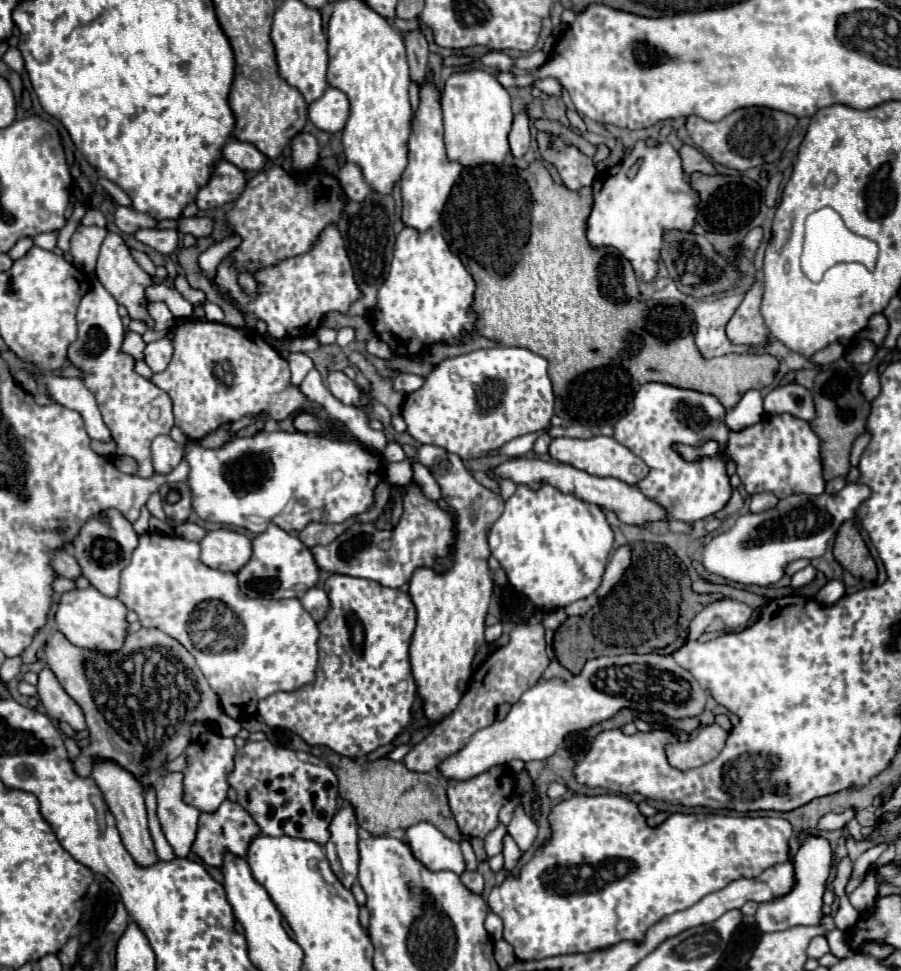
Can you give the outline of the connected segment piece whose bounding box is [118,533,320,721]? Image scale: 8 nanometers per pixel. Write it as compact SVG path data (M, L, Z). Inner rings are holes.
M160 533L140 535L140 543L132 553L130 565L122 571L118 599L138 613L142 627L156 627L180 641L196 659L202 675L220 697L220 705L228 717L242 721L242 717L256 715L256 705L272 693L294 693L304 685L316 681L318 665L318 637L320 629L298 599L264 601L240 593L236 575L210 569L200 561L200 545L182 537ZM228 707L236 707L234 715Z

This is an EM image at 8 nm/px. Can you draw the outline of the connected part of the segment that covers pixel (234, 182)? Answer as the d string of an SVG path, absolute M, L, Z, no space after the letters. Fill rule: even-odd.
M220 159L220 163L214 165L208 183L198 191L196 205L202 211L222 207L228 201L234 201L236 197L240 197L240 193L244 191L244 185L246 185L244 173L236 165Z

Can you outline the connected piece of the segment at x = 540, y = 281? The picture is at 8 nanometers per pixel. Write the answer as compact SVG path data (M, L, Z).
M540 159L528 169L482 165L472 169L468 177L460 177L442 213L444 231L448 229L452 235L448 245L476 281L472 303L476 325L470 335L462 333L460 343L468 343L470 337L488 337L498 341L500 347L516 345L540 353L548 361L556 415L564 425L614 425L624 413L632 411L632 397L638 387L650 381L714 395L724 409L732 409L748 389L762 389L766 379L768 385L774 381L778 371L776 357L724 355L706 361L694 345L696 321L688 307L680 303L642 303L630 263L616 249L592 249L588 245L586 219L590 209L592 189L568 191L564 185L556 185Z

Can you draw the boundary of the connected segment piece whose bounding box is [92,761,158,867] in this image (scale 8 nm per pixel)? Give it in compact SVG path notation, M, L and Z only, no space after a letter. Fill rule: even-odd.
M102 761L98 767L94 767L92 771L94 781L98 783L98 787L104 793L104 799L110 807L110 811L116 817L116 827L120 831L122 843L126 847L126 851L132 855L132 859L138 865L154 865L158 861L158 855L154 851L154 843L152 843L152 835L148 829L148 821L146 821L146 807L144 807L144 795L142 795L142 785L124 769L120 769L116 763L112 761Z

